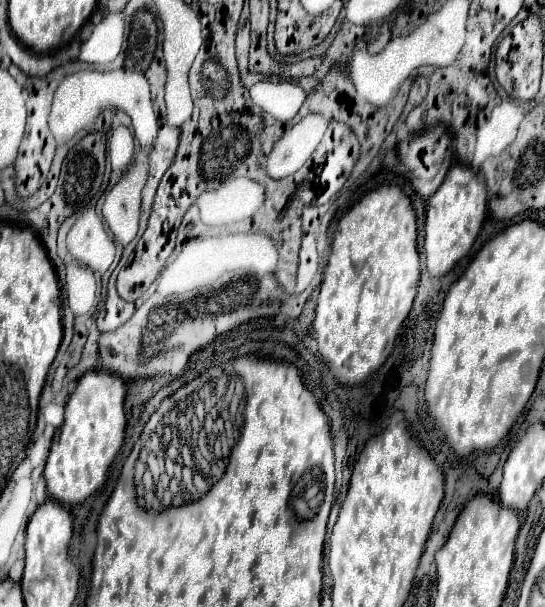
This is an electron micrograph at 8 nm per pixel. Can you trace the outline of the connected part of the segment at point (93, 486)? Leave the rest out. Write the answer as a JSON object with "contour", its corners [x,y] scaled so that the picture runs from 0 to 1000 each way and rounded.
{"contour":[[[160,613],[156,619],[145,623],[138,646],[127,652],[127,659],[119,666],[119,692],[97,718],[97,731],[94,731],[90,755],[86,755],[83,778],[79,778],[83,794],[86,794],[86,811],[105,827],[145,830],[193,797],[200,768],[229,722],[229,699],[233,699],[229,672],[226,672],[229,643],[233,643],[233,636],[229,636],[226,623],[215,616],[204,616],[204,613]]]}

